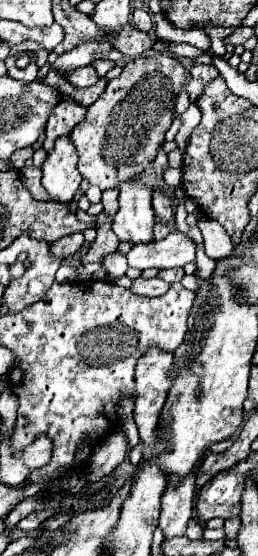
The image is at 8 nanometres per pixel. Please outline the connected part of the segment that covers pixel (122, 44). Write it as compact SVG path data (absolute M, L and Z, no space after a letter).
M131 26L127 32L123 32L123 36L117 38L115 48L121 50L125 56L129 58L137 58L141 56L145 50L149 50L153 46L153 40L147 32L141 32L139 28Z

